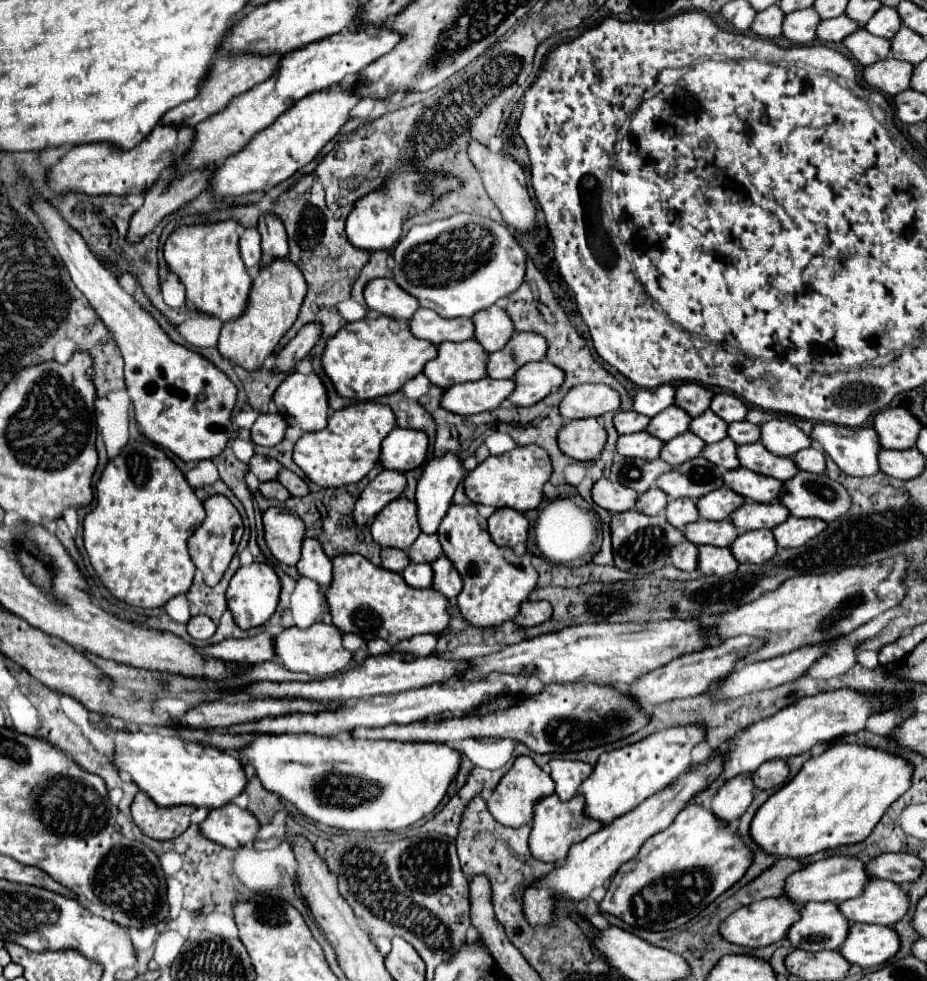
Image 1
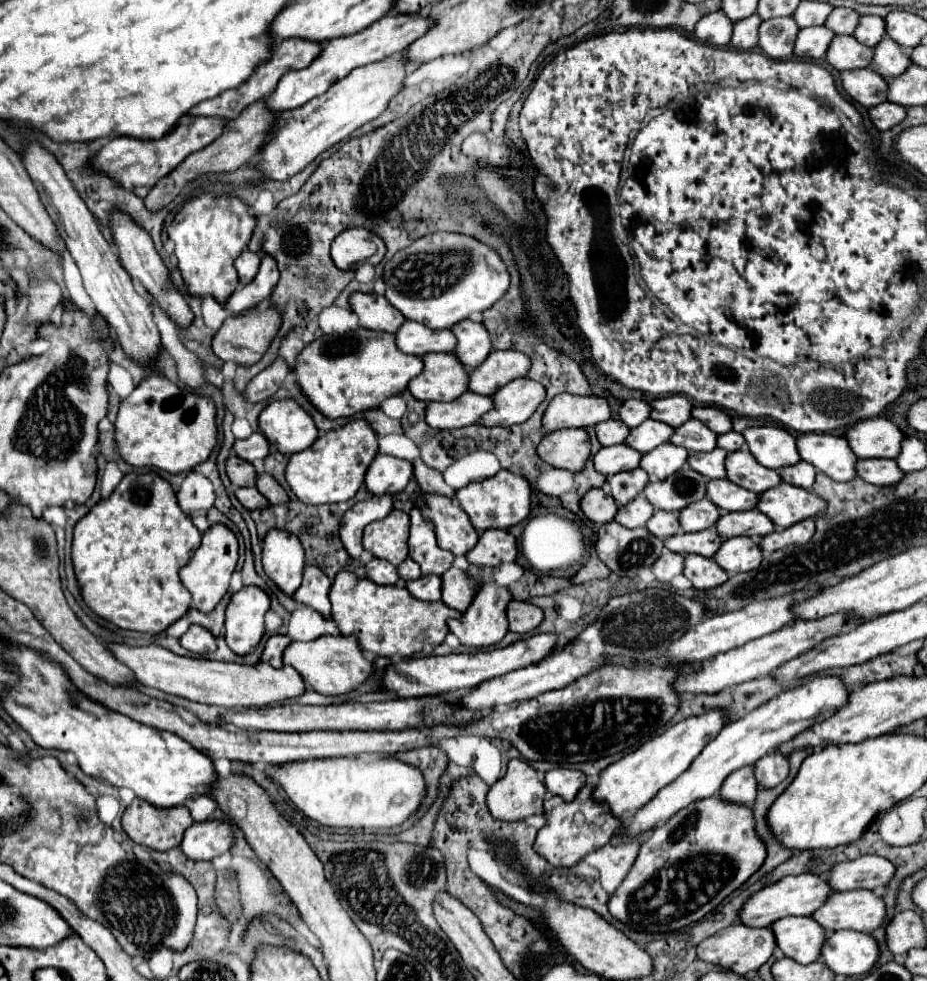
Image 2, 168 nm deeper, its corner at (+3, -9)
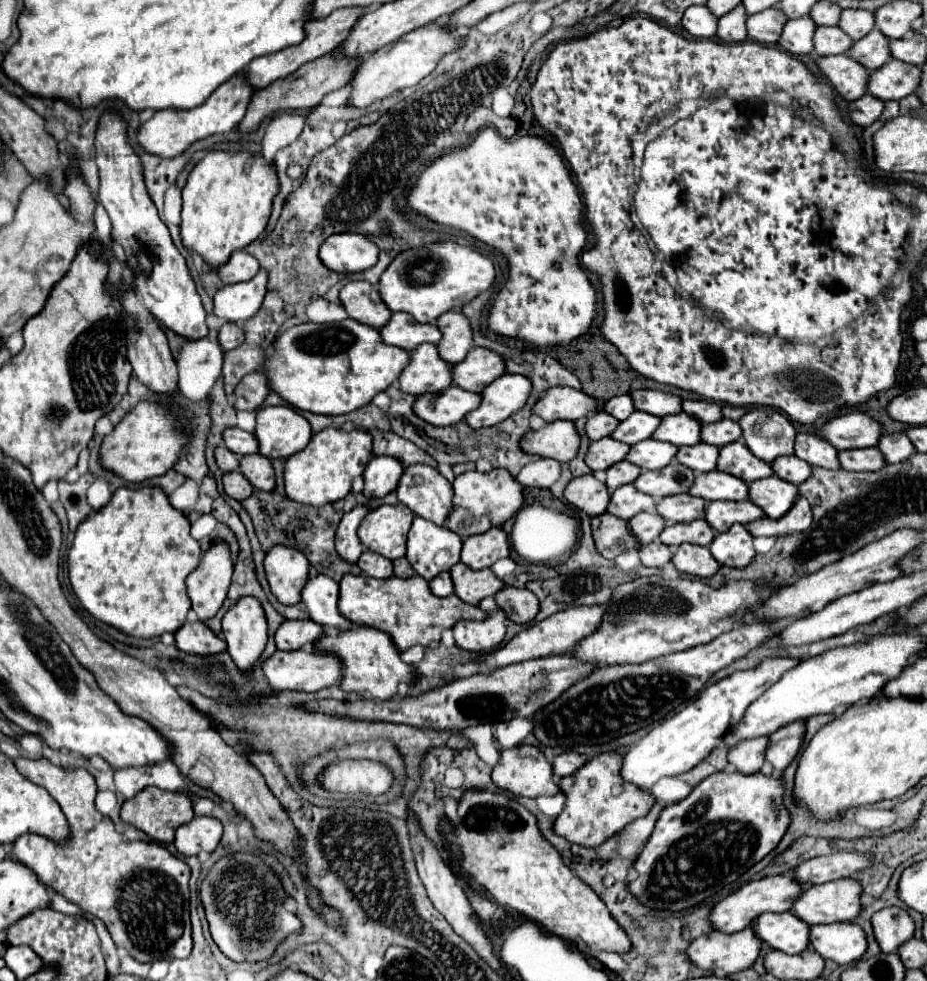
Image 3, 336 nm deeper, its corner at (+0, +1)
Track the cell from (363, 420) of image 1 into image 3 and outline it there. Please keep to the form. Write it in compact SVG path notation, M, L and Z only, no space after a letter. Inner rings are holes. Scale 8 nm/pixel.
M328 427L320 433L314 433L310 443L302 451L286 459L284 469L286 495L290 499L296 499L298 503L308 503L314 507L322 507L324 503L344 499L350 491L352 477L362 475L370 459L372 459L372 435L368 431L364 429L342 431Z

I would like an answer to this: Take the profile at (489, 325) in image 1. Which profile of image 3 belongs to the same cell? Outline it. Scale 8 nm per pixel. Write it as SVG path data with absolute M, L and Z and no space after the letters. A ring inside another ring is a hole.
M448 311L440 315L438 327L444 335L442 343L438 345L440 357L448 359L448 363L454 363L454 365L460 363L474 345L470 319L462 311Z

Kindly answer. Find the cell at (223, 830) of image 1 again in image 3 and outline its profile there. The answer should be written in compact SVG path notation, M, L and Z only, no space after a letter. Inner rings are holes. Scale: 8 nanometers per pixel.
M194 817L190 823L180 825L174 845L182 855L198 855L200 851L214 851L222 839L222 823L216 817Z

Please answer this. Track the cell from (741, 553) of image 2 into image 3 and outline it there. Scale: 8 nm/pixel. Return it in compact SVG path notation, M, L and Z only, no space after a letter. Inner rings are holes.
M732 525L730 531L716 535L710 553L720 565L728 567L746 567L756 557L752 535L744 525Z

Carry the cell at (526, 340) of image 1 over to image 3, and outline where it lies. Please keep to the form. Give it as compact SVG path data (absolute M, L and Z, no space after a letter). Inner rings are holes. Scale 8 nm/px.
M474 347L464 361L454 365L454 385L482 393L492 381L506 373L506 359L486 347Z

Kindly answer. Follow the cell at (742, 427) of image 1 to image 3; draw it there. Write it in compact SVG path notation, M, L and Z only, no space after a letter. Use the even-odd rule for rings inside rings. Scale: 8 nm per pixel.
M720 419L716 423L704 425L704 431L702 431L702 441L716 447L724 447L740 439L742 439L742 429L736 421L730 421L730 419Z

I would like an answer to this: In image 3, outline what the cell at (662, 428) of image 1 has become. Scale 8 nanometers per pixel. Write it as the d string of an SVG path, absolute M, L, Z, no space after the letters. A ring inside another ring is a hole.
M634 411L626 421L620 423L620 427L612 433L612 437L622 443L636 445L636 443L652 437L656 427L660 425L660 421L662 419L656 415L648 415L644 411Z

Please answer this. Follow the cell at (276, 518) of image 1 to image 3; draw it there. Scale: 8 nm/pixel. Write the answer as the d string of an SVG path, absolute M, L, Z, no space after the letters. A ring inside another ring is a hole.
M274 545L264 559L266 579L272 593L284 605L296 605L300 601L300 589L308 581L310 563L296 547Z

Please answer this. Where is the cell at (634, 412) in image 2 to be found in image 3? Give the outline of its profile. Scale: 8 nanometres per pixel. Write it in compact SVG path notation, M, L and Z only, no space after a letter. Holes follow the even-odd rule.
M618 395L618 397L612 397L612 399L606 403L604 409L606 409L610 415L614 415L616 419L620 419L620 421L628 419L628 417L636 411L634 401L632 401L630 395Z

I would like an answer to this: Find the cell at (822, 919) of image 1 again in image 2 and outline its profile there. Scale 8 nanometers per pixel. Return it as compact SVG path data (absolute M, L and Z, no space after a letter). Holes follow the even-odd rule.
M813 917L779 919L769 929L775 935L777 947L791 959L807 965L819 959L825 941L825 929Z

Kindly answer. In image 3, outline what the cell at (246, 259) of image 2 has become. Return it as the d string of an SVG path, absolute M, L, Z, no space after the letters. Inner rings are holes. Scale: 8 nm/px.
M236 251L236 253L232 253L232 259L228 259L226 267L218 269L218 277L222 279L224 285L230 285L230 283L252 279L258 273L258 269L260 269L260 265L250 253Z

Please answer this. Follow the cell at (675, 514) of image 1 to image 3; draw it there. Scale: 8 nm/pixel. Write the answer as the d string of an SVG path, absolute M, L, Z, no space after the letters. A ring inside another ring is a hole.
M658 513L634 515L628 523L632 527L632 533L640 539L642 545L648 545L650 541L654 541L666 527L666 521Z

